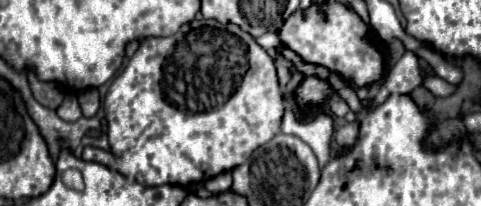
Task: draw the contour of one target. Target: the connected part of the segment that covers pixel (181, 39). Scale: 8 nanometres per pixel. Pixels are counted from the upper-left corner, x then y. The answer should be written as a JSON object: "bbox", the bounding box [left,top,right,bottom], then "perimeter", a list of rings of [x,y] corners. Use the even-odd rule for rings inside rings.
{"bbox":[104,18,284,186],"perimeter":[[[202,18],[202,20],[192,20],[192,22],[184,24],[174,36],[144,38],[140,42],[140,48],[128,60],[126,68],[112,80],[108,94],[106,94],[106,100],[104,100],[104,112],[106,112],[106,120],[108,120],[110,150],[116,158],[116,170],[120,174],[124,174],[130,180],[136,180],[138,184],[144,184],[144,186],[162,186],[162,184],[188,186],[188,184],[196,184],[196,182],[206,182],[206,180],[210,180],[210,178],[214,178],[222,172],[228,172],[228,170],[244,164],[244,160],[248,160],[250,154],[258,146],[266,144],[272,136],[276,136],[280,132],[280,120],[282,120],[282,114],[284,114],[284,98],[280,94],[280,82],[278,82],[274,60],[256,42],[256,38],[252,38],[248,32],[244,32],[236,24],[220,24],[218,20]],[[254,64],[258,66],[256,70],[252,70]]]}

